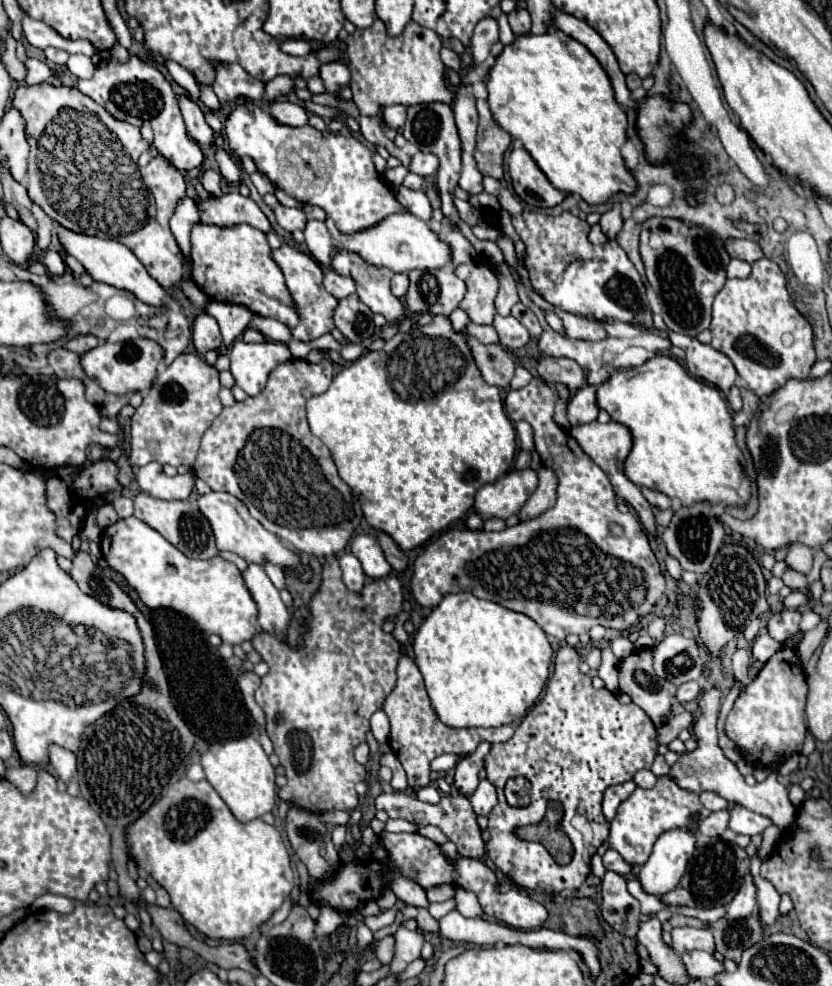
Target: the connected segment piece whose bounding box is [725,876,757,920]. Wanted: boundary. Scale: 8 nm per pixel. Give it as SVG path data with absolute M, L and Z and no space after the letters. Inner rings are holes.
M751 876L745 878L745 882L741 884L737 896L733 898L733 902L729 904L729 910L727 910L727 916L725 918L731 918L731 920L739 920L739 918L747 918L755 912L757 908L757 900L755 900L755 886L753 886L753 880Z

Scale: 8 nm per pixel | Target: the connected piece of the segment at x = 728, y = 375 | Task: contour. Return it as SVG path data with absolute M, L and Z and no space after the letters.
M653 314L653 328L655 330L665 330L667 338L671 340L673 346L681 346L687 352L685 364L691 376L705 380L707 384L719 388L723 394L729 392L733 386L737 372L733 362L719 350L715 350L709 344L701 344L695 338L689 338L685 334L675 334L673 330L667 330L663 318L659 314Z

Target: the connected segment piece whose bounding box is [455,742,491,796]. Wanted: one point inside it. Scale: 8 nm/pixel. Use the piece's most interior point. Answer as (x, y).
(466, 779)

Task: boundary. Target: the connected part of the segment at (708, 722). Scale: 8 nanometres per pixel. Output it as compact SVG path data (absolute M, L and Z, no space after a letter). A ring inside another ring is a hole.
M711 686L703 690L703 696L699 698L699 716L693 722L693 736L697 740L697 748L693 752L685 752L679 756L679 760L671 766L669 778L683 790L691 790L693 794L701 792L715 792L727 802L739 804L751 812L767 816L781 832L791 830L797 832L797 808L791 804L787 796L787 788L777 782L777 772L769 772L769 776L757 784L757 786L747 786L743 780L743 774L737 770L735 762L729 760L723 750L719 748L719 736L717 736L717 720L719 720L719 710L721 710L721 690Z

